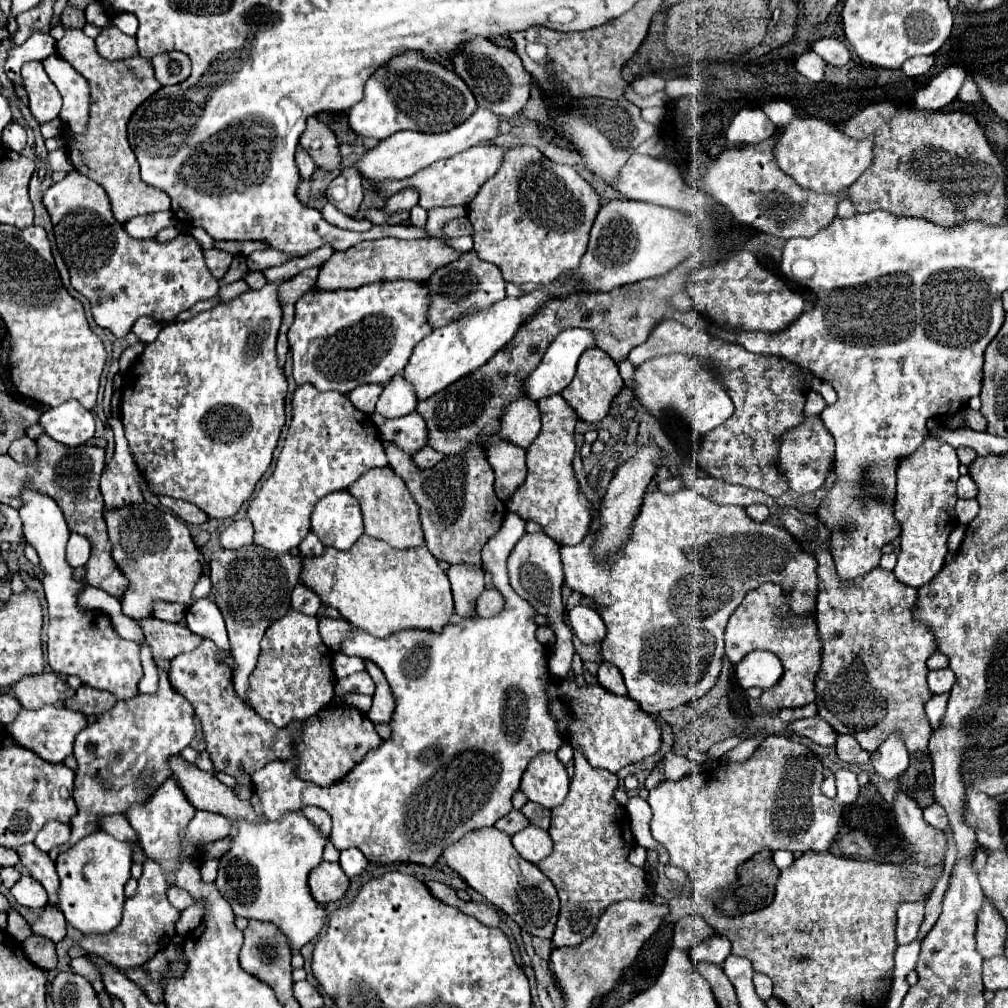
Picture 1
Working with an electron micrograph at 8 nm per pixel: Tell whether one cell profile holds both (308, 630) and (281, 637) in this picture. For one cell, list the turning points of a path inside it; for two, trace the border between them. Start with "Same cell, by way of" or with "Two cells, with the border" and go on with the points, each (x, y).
Same cell, by way of (305, 622), (288, 634)

